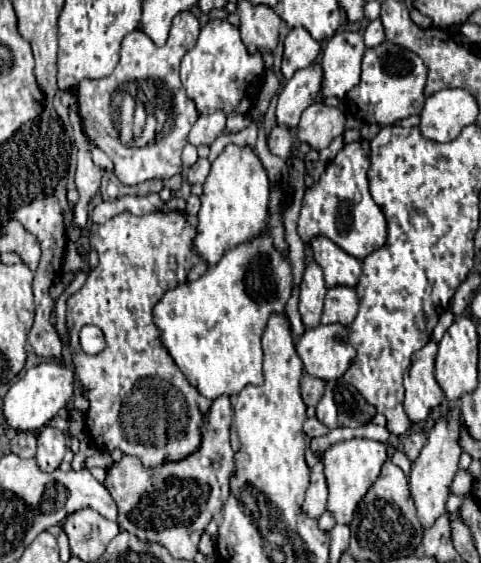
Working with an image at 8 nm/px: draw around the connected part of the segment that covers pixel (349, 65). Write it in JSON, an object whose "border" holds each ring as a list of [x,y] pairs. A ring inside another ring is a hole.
{"border":[[[337,32],[323,48],[321,68],[323,84],[321,92],[325,96],[337,96],[339,100],[359,84],[361,58],[365,52],[365,42],[361,32]]]}

